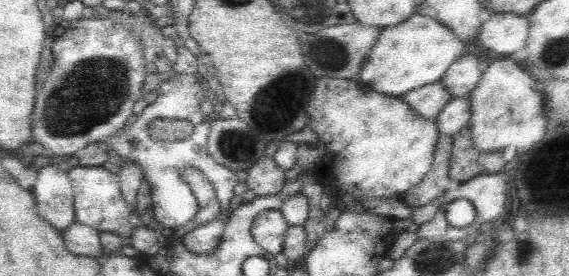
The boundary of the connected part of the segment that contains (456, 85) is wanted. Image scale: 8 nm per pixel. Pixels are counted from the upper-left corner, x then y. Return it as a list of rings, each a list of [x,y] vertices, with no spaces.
[[[466,51],[449,65],[440,81],[452,97],[465,98],[471,94],[483,72],[484,64],[479,62],[477,56]]]

